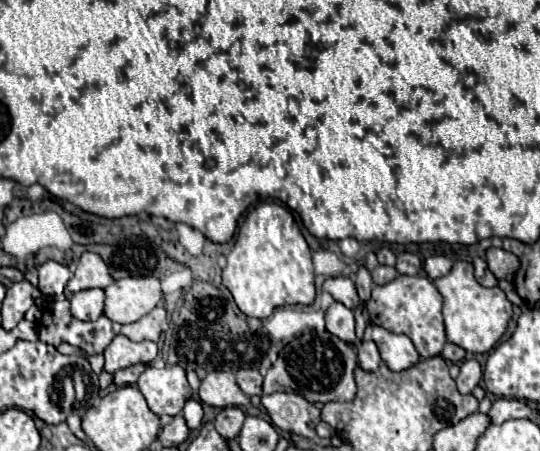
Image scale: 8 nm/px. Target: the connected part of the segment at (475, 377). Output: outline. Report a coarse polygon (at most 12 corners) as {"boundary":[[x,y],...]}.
{"boundary":[[464,360],[456,378],[458,390],[470,394],[482,378],[478,360]]}

